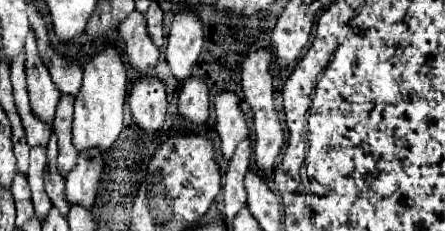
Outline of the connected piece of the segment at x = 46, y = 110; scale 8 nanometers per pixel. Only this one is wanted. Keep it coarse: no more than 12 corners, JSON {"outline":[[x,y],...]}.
{"outline":[[36,36],[26,38],[26,78],[34,114],[52,124],[62,94],[40,60]]}

